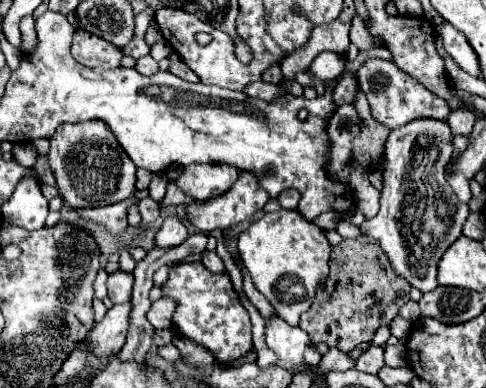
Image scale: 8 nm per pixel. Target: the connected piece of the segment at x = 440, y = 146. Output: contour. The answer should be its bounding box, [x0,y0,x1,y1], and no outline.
[360,118,470,292]

